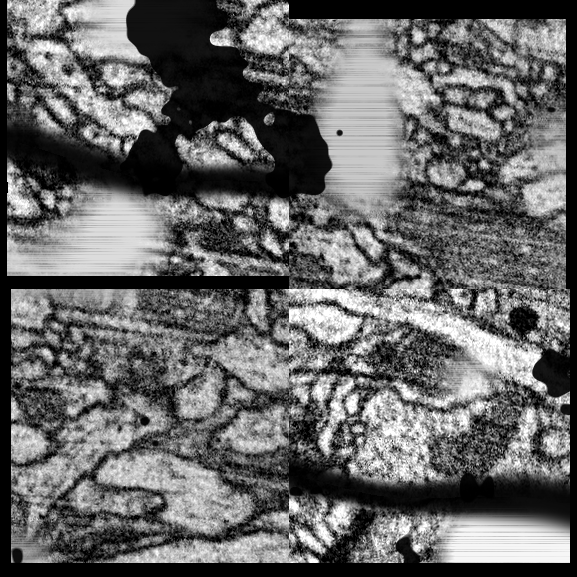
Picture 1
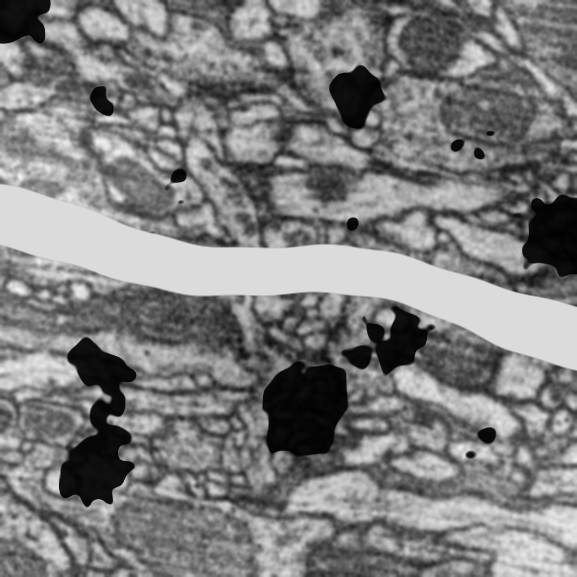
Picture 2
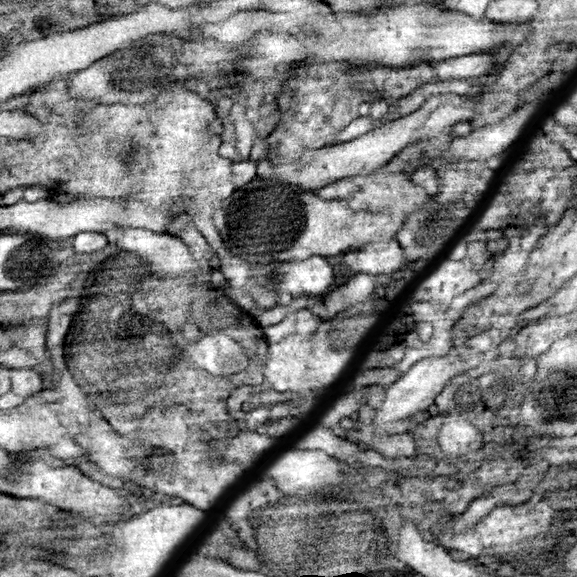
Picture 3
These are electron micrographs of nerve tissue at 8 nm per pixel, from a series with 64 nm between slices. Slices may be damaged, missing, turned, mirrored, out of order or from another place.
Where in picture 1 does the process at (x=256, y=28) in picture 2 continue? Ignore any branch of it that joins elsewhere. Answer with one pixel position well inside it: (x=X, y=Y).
(x=262, y=38)

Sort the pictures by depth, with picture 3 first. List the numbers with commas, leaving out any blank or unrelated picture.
3, 1, 2

